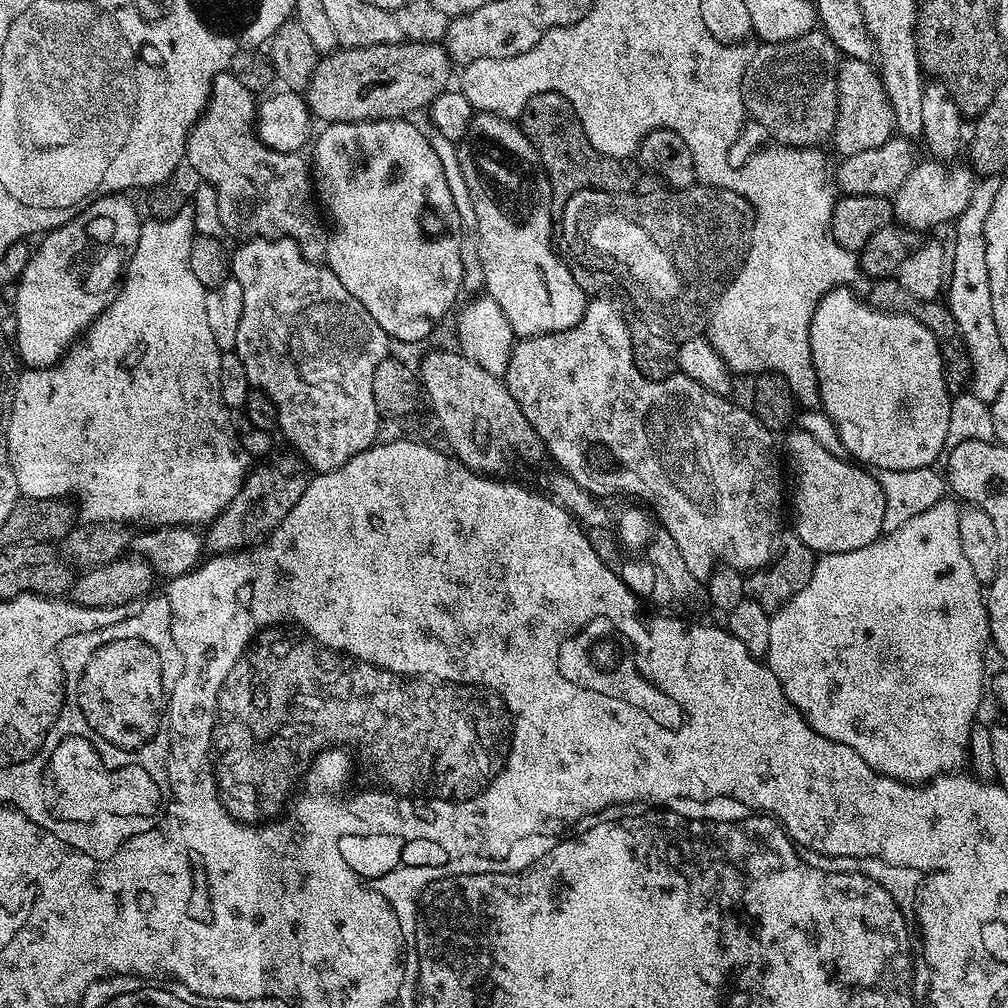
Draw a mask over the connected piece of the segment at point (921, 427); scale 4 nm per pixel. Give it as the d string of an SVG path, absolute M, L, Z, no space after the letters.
M834 288L820 299L814 310L814 318L810 322L810 354L816 371L816 381L820 387L820 408L837 428L843 451L853 461L872 470L918 470L931 468L936 464L935 460L939 458L940 452L942 456L945 451L944 443L946 442L946 429L950 427L952 396L944 381L944 363L940 353L940 342L925 324L909 316L902 316L899 312L881 312L879 308L871 308L851 288Z

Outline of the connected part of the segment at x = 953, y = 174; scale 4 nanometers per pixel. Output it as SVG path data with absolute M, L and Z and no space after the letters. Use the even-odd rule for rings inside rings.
M931 158L925 161L925 164L924 161L917 163L906 178L906 182L902 182L902 186L898 186L896 193L890 197L895 223L903 224L905 228L912 228L921 234L927 233L927 228L936 230L956 221L962 210L966 210L977 181L971 167L963 163L962 165L953 163L948 166L953 168L948 168Z

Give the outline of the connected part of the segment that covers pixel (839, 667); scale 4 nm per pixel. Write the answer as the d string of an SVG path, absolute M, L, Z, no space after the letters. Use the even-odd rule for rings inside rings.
M943 498L938 501L936 505L931 506L930 509L923 511L922 514L917 514L914 518L910 518L908 522L903 523L902 526L899 526L898 529L893 532L883 533L879 539L870 542L870 546L862 546L862 550L829 552L821 555L814 566L814 574L810 578L810 582L806 582L806 586L802 586L802 590L798 590L798 594L794 594L794 598L790 598L790 602L786 602L780 608L775 609L775 611L771 613L771 620L769 622L770 640L766 655L768 669L772 671L774 678L778 678L782 690L786 690L786 698L790 698L790 702L794 702L796 709L804 715L805 722L818 734L822 734L822 738L830 738L834 742L850 746L850 750L854 750L858 754L858 758L862 758L862 762L866 762L866 766L870 766L878 774L900 780L904 784L914 784L917 786L927 784L929 780L934 779L936 776L952 774L965 767L966 761L969 759L968 743L970 742L971 728L978 720L976 711L980 708L980 699L983 698L984 692L986 696L986 675L983 668L983 652L984 648L990 644L988 606L985 593L982 591L982 582L976 577L974 570L970 570L970 562L966 562L966 554L962 554L962 542L958 538L958 514L960 513L961 505L957 503L955 499L952 500L950 500L950 498Z

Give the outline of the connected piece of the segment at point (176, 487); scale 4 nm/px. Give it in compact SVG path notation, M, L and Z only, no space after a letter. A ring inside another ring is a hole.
M188 210L179 212L169 220L145 219L140 226L138 246L128 261L114 302L84 333L82 342L73 344L70 351L49 368L28 368L17 375L6 435L8 457L14 478L18 478L21 497L47 502L53 498L73 496L80 507L80 516L84 519L81 521L88 524L144 524L140 526L165 528L167 524L207 526L232 501L234 494L238 494L244 479L248 477L250 463L247 450L240 445L232 429L233 413L222 402L218 378L221 351L218 342L214 342L214 334L210 334L210 321L206 319L206 289L202 282L198 282L198 278L194 278L194 270L190 270L190 242L195 230L192 213Z

